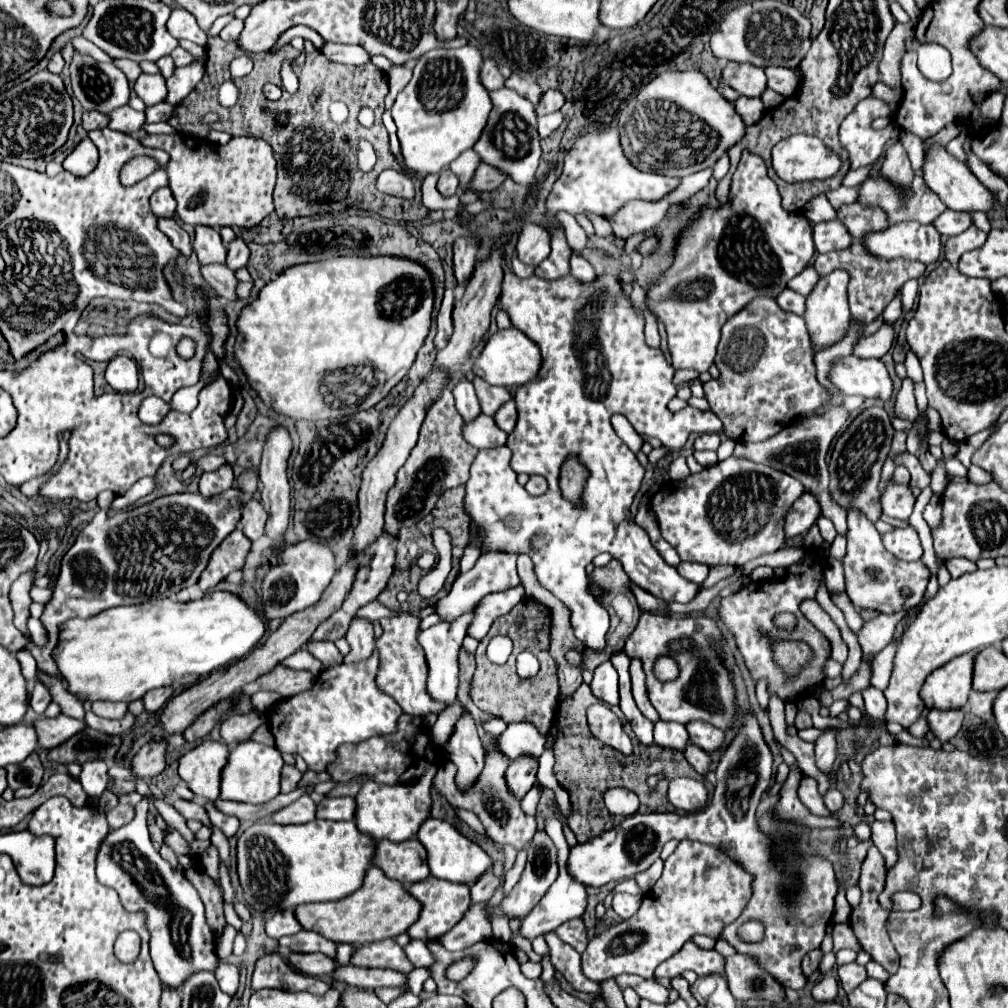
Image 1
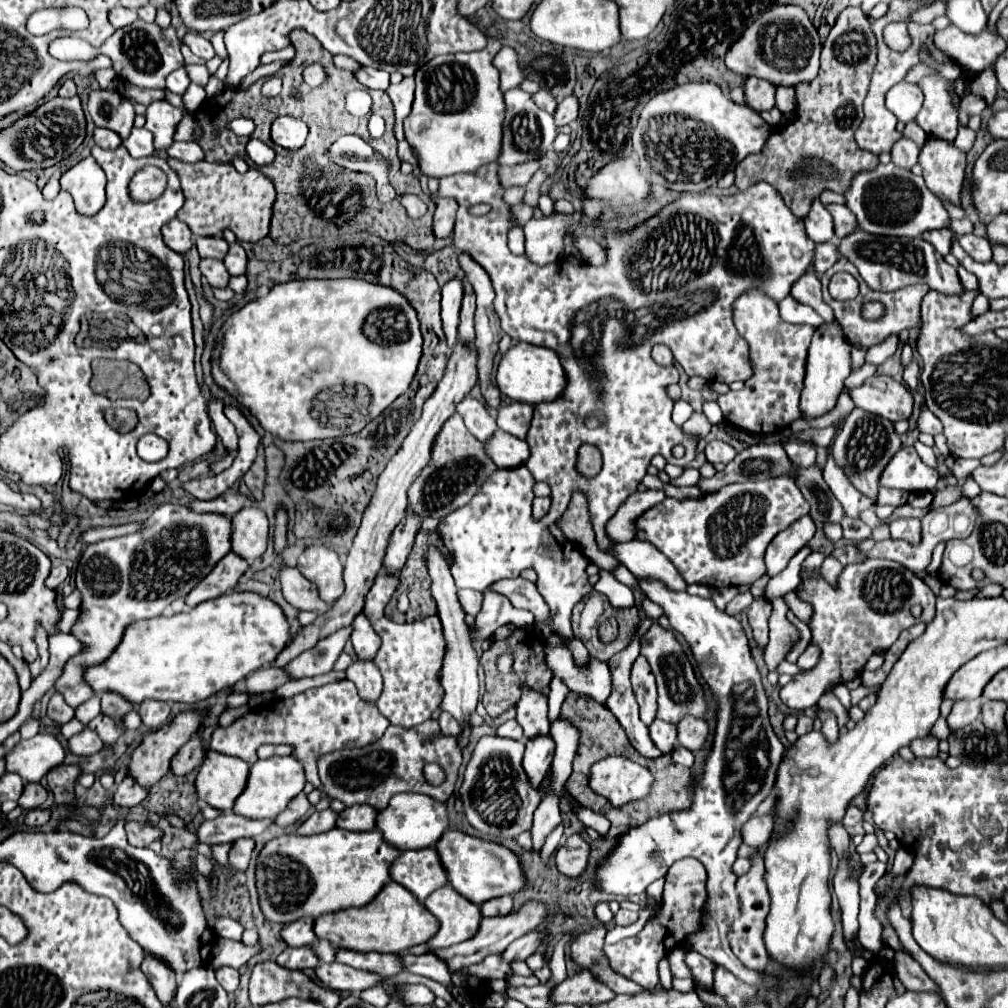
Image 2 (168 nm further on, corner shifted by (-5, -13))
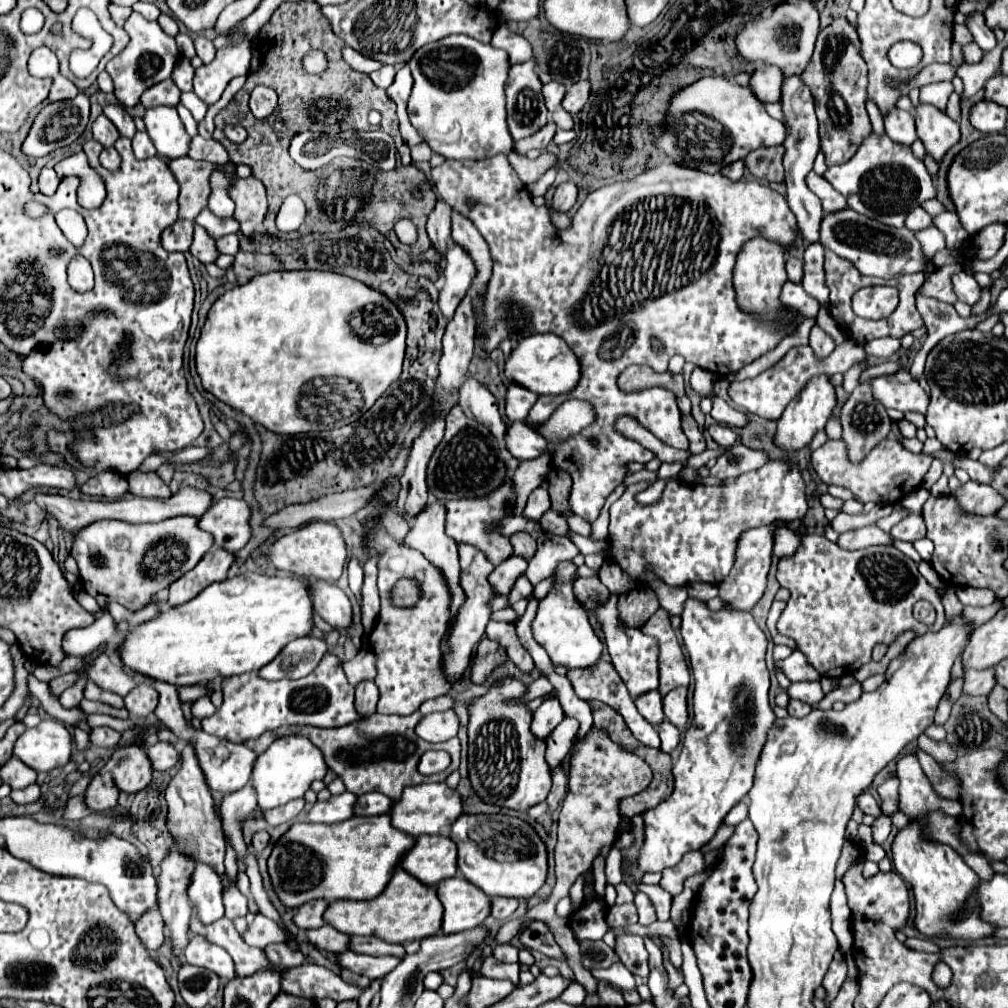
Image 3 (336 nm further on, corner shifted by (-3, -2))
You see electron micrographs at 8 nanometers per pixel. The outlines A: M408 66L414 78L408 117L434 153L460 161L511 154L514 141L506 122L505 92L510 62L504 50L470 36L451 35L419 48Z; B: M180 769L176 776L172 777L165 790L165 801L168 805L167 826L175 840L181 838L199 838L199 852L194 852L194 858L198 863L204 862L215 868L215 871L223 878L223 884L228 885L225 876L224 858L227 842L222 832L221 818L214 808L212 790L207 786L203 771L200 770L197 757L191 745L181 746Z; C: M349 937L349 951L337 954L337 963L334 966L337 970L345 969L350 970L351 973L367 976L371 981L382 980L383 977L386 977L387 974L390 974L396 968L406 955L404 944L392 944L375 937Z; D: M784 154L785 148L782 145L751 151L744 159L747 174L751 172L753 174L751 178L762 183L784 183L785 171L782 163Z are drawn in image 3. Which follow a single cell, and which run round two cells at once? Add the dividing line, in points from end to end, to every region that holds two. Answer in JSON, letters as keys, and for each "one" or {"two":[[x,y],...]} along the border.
{"A":"one","B":"one","C":{"two":[[349,949],[371,955],[391,955],[400,959]]},"D":"one"}

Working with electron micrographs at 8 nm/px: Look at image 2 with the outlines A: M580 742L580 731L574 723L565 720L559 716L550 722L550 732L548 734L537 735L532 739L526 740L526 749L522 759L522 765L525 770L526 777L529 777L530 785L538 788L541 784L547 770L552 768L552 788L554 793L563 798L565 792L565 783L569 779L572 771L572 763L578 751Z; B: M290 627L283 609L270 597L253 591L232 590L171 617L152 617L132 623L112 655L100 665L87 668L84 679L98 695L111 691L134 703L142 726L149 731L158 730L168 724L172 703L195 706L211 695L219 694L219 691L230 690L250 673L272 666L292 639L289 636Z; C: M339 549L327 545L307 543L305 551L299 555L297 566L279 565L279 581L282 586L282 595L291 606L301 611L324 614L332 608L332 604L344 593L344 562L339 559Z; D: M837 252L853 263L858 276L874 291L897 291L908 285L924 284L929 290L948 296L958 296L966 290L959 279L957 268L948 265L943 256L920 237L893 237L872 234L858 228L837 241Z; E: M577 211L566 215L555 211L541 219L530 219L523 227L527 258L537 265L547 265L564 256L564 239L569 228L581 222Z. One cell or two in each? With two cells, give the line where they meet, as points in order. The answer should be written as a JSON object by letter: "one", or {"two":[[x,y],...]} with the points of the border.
{"A":{"two":[[550,731],[555,744],[551,767]]},"B":{"two":[[171,703],[156,698],[145,698],[135,707]]},"C":{"two":[[297,566],[297,569],[317,588],[320,598],[331,604]]},"D":"one","E":"one"}

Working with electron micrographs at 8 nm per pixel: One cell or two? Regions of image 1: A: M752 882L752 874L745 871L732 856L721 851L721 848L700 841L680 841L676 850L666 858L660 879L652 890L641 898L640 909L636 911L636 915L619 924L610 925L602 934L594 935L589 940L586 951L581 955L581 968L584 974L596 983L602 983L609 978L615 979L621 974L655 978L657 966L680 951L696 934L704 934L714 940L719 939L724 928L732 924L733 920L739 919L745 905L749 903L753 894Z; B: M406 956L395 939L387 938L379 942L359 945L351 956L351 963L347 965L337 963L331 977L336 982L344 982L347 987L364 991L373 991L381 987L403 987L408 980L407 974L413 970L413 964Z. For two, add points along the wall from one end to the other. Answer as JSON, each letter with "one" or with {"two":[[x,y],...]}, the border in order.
{"A":"one","B":{"two":[[351,963],[362,967],[393,968],[406,974]]}}

